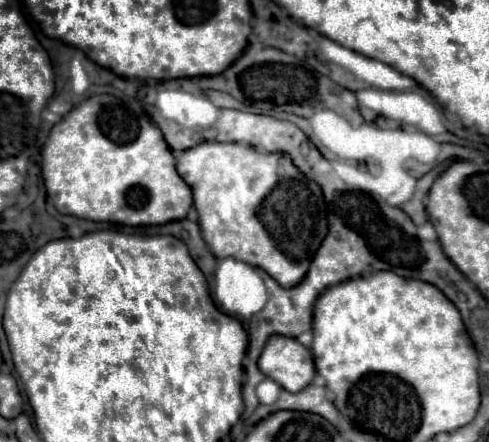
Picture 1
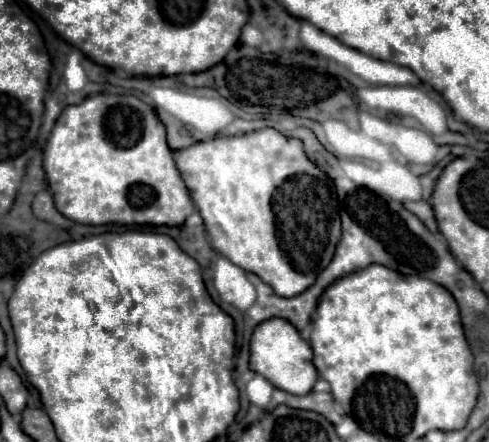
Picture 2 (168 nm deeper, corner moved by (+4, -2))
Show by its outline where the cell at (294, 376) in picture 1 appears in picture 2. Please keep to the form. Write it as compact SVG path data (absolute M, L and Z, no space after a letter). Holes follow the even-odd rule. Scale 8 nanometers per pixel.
M269 318L261 322L251 336L249 344L249 368L261 376L265 376L273 386L289 392L289 394L309 394L313 384L317 382L317 370L313 366L313 354L309 342L305 342L295 326L285 318Z

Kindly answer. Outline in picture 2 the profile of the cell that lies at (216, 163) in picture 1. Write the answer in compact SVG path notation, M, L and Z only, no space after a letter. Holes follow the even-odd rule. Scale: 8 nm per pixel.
M261 128L243 136L213 138L177 150L177 168L191 192L191 198L205 220L211 246L247 272L257 274L277 296L297 296L316 280L315 274L297 272L283 254L275 234L273 192L295 174L325 178L307 158L303 142L287 138L275 128Z

